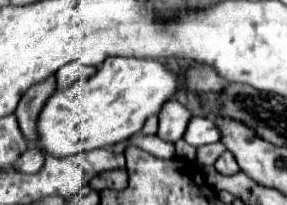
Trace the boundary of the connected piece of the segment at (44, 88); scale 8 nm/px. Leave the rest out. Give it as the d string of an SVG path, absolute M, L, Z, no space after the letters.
M48 77L46 81L32 85L18 103L18 109L16 109L18 125L30 145L38 145L38 131L36 131L38 113L42 111L42 105L46 103L46 99L50 99L54 91L56 91L56 81L54 77Z

